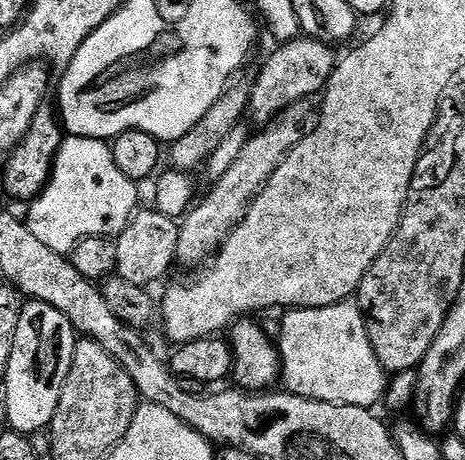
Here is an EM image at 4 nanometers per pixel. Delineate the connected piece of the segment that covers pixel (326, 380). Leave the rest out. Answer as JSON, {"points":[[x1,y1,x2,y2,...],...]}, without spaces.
{"points":[[357,302,327,307,299,307,285,312,276,346,282,361,280,383,292,395,336,405,373,408,383,402,388,372,380,365,368,337,366,316]]}

